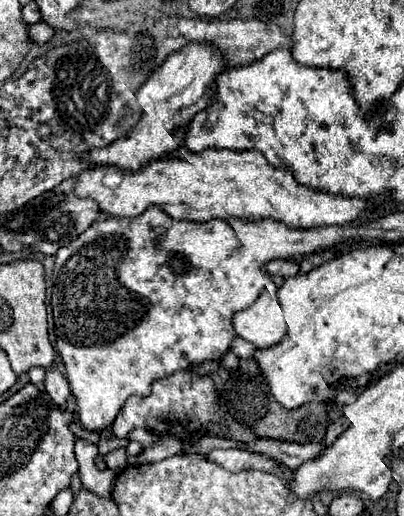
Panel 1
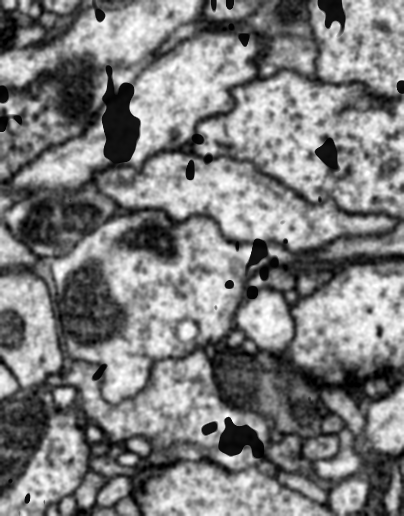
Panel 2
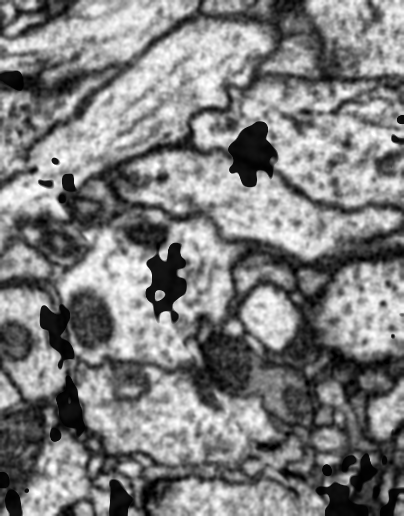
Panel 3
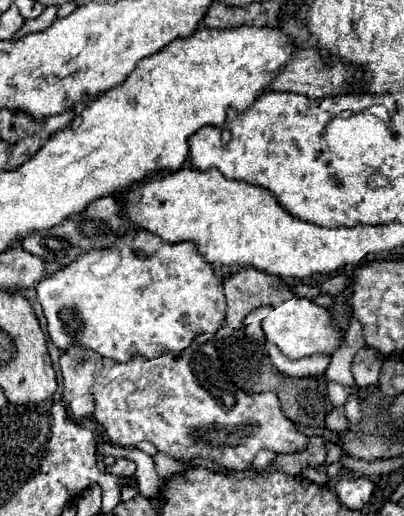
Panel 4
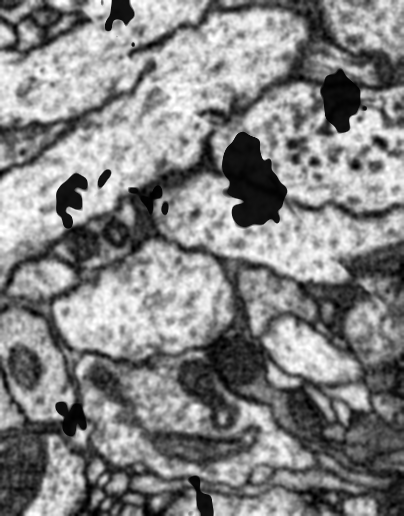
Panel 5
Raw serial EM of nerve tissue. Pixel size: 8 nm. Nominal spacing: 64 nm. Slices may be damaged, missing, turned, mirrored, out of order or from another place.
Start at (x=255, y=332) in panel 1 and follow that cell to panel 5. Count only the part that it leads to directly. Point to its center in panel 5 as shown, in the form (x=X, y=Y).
(x=295, y=347)

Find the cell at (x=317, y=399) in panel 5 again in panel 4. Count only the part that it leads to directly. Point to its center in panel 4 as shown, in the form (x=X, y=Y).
(x=338, y=395)

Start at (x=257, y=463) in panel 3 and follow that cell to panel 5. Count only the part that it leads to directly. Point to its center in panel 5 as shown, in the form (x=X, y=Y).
(x=261, y=475)

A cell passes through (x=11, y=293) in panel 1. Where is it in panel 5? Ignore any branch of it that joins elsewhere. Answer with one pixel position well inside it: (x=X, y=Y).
(x=36, y=372)

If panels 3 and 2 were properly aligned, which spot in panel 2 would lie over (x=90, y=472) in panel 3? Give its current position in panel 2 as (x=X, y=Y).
(x=88, y=465)

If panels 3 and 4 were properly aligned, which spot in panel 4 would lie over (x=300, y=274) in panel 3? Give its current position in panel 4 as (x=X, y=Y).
(x=292, y=287)

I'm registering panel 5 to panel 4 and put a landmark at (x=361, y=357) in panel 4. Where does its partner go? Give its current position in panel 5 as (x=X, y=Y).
(x=349, y=383)

